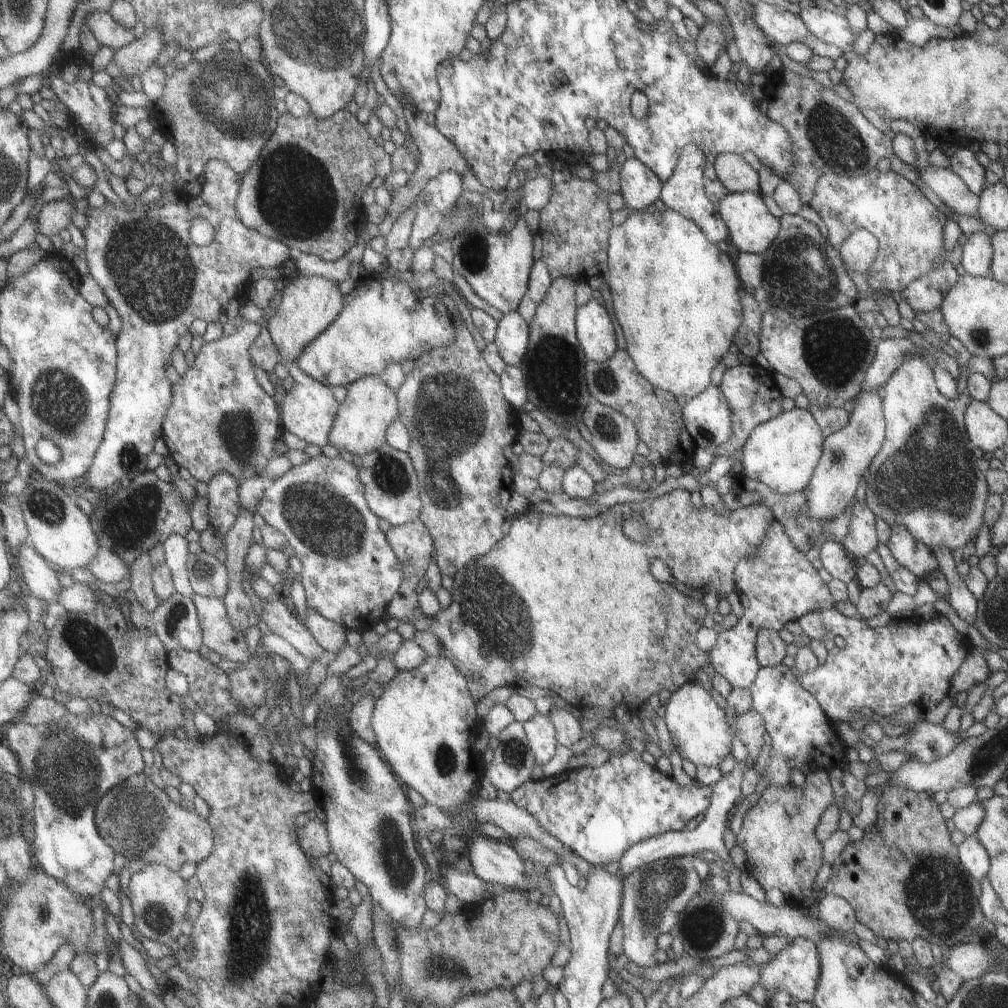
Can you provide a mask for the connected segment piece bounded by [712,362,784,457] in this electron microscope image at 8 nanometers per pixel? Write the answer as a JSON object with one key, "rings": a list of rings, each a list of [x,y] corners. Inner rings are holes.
{"rings":[[[763,363],[742,364],[728,367],[722,377],[720,390],[726,398],[727,404],[733,414],[732,436],[712,449],[714,457],[732,456],[737,450],[742,448],[750,432],[758,425],[764,424],[767,420],[781,414],[783,396],[776,384],[773,376]]]}

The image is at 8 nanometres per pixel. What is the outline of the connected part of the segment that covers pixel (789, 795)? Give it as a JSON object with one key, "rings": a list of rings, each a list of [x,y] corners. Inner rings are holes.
{"rings":[[[821,769],[807,774],[803,786],[796,786],[792,783],[768,786],[756,804],[746,811],[742,828],[735,836],[736,844],[746,854],[747,874],[750,874],[765,891],[778,888],[784,896],[788,896],[786,900],[790,905],[796,905],[805,911],[812,910],[822,894],[814,888],[816,874],[818,874],[823,862],[823,843],[816,840],[815,830],[822,814],[834,802],[835,798],[837,796],[833,793],[829,773]]]}

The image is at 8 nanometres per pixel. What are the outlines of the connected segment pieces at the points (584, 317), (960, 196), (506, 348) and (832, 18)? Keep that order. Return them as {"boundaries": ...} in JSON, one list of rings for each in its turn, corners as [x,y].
{"boundaries":[[[[592,298],[580,305],[575,328],[580,348],[588,360],[606,362],[616,354],[616,332],[604,303]]],[[[930,163],[928,168],[917,171],[920,186],[932,190],[940,202],[948,204],[958,214],[978,216],[979,195],[970,192],[962,179],[948,167],[936,167]]],[[[517,310],[506,313],[498,321],[493,342],[507,365],[520,367],[530,342],[530,326]]],[[[807,3],[799,14],[806,30],[820,42],[850,49],[858,34],[850,30],[850,24],[844,14],[828,11],[815,4]]]]}

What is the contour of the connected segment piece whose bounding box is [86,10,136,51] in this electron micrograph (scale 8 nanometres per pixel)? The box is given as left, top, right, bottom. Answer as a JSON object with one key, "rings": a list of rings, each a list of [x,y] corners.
{"rings":[[[96,10],[89,15],[90,18],[86,20],[90,22],[90,28],[104,46],[118,51],[136,40],[136,32],[120,24],[112,13]]]}

